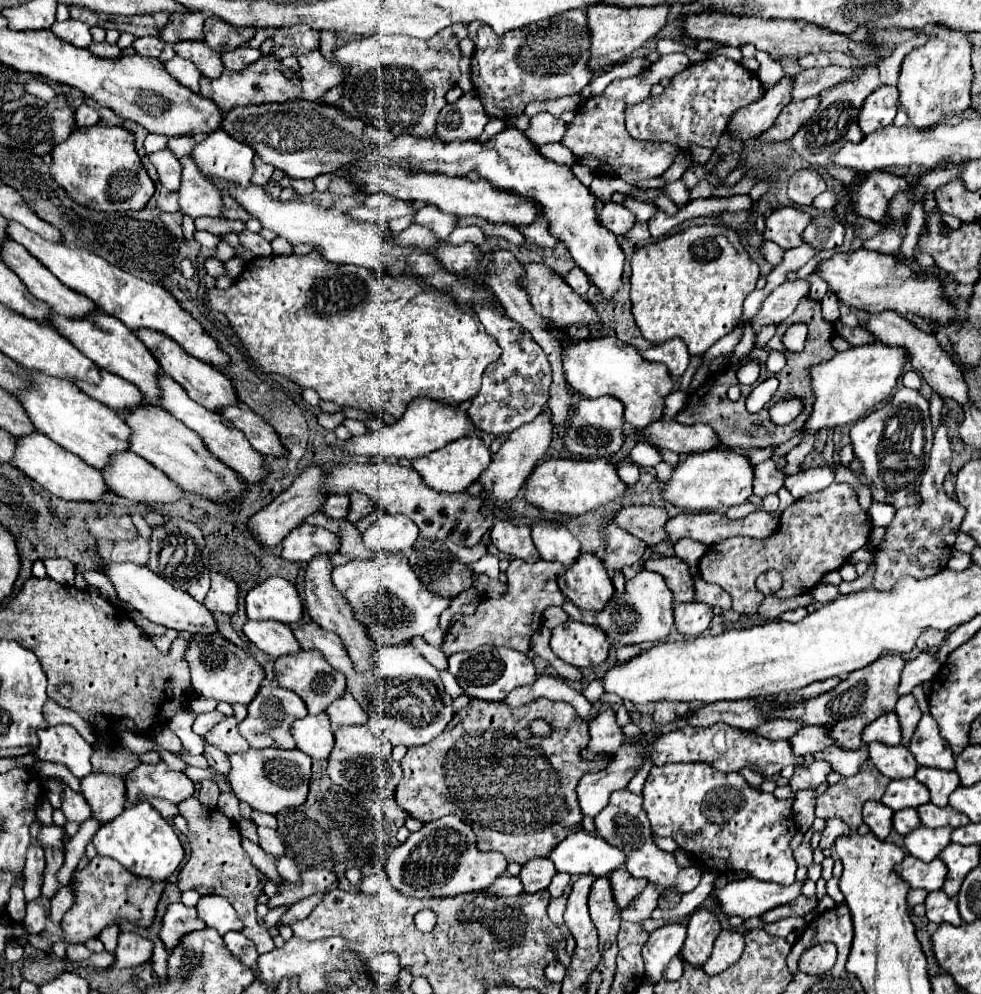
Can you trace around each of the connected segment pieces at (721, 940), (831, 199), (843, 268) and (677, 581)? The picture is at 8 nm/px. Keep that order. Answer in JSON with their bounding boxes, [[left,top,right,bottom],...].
[[703,929,745,975],[813,191,837,209],[817,247,955,323],[643,557,693,601]]

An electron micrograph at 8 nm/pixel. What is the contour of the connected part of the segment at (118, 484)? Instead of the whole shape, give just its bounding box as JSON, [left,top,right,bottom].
[99,449,181,505]

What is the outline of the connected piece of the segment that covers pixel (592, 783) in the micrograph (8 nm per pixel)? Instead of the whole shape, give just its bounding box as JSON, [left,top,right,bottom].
[577,747,643,817]

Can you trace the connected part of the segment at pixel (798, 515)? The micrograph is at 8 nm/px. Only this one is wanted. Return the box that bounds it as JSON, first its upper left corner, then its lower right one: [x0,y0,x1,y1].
[699,483,873,615]

